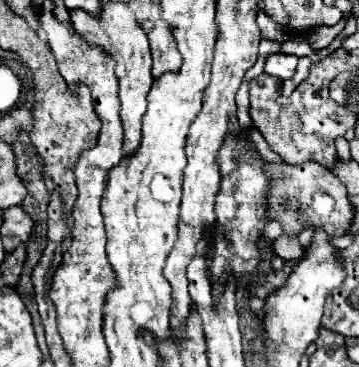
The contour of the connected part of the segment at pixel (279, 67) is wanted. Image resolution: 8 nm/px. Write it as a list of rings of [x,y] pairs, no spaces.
[[[275,53],[267,59],[265,63],[265,73],[273,75],[273,77],[279,77],[279,79],[291,79],[295,75],[295,69],[297,69],[297,61],[299,57],[295,55],[283,55],[283,53]]]

